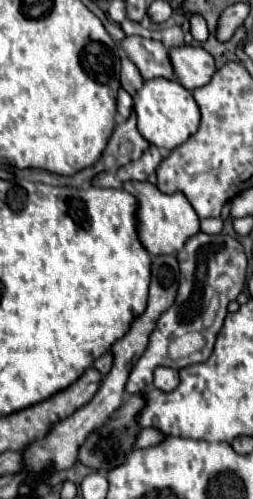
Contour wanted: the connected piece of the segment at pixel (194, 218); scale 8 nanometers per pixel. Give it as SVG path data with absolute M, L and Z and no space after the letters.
M126 182L124 190L130 192L132 196L136 196L140 208L138 208L138 234L140 234L140 242L144 244L144 248L154 254L176 254L182 244L186 244L186 240L190 236L194 236L196 232L200 232L200 220L198 214L194 212L192 204L188 202L188 198L182 192L174 192L174 194L164 194L160 192L152 182Z

